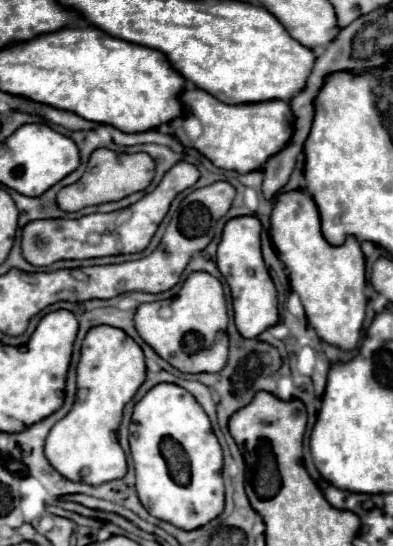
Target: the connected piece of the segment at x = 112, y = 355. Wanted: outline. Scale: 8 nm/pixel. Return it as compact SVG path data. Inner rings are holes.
M95 326L87 332L77 366L79 398L69 414L51 428L45 440L45 456L59 474L87 484L103 484L125 476L127 460L115 430L121 422L123 406L133 398L143 380L143 350L131 336L113 326Z

